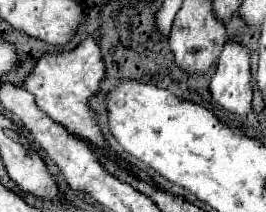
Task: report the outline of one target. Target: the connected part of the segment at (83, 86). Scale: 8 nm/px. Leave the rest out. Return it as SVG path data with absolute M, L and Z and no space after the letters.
M88 36L78 48L66 52L50 52L44 54L32 74L26 78L24 88L36 96L36 104L44 110L54 122L64 126L70 134L88 140L92 146L98 146L110 160L118 160L120 156L108 146L102 136L100 124L96 122L96 112L90 108L90 98L98 94L100 82L106 78L104 60L98 44Z

